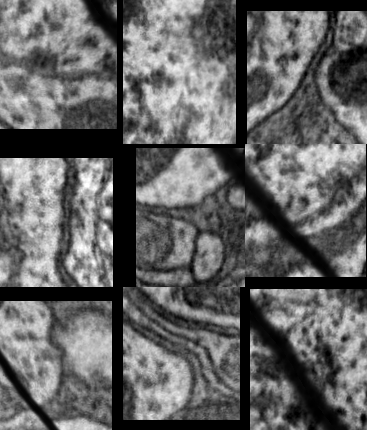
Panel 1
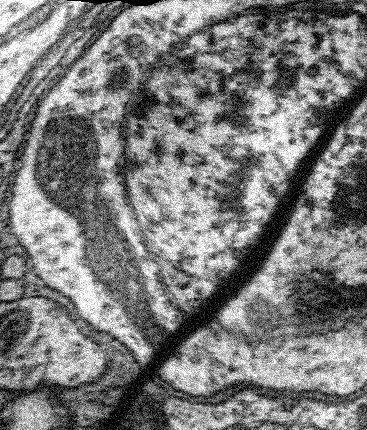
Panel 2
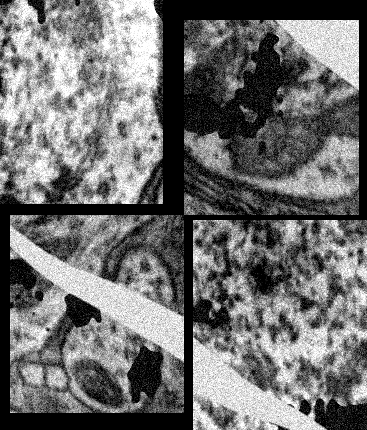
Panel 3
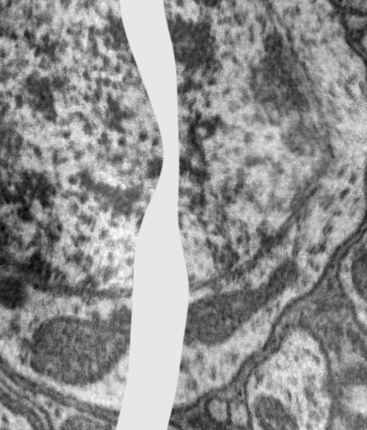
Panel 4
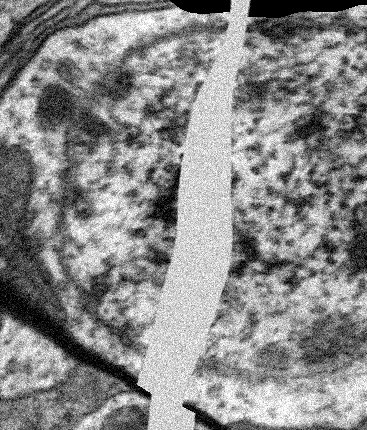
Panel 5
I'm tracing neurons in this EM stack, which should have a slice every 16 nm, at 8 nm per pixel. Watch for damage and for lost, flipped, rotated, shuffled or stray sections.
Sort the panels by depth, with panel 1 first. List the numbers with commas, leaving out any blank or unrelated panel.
1, 2, 4, 5, 3

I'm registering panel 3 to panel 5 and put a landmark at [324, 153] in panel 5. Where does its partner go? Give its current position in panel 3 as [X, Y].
[289, 260]

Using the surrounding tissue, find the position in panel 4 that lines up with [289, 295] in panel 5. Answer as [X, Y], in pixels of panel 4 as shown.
[226, 126]

